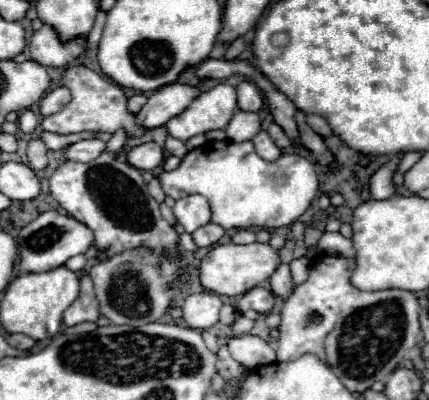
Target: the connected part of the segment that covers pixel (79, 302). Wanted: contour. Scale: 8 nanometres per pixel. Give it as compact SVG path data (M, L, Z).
M88 274L80 276L80 296L66 308L64 312L64 324L76 326L82 322L96 322L100 316L96 294L92 288L92 278Z

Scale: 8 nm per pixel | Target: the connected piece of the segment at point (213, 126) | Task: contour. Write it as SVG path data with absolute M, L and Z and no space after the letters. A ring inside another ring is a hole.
M218 84L198 96L180 116L172 118L166 124L166 130L170 136L186 142L196 134L226 128L236 110L236 88L230 84Z

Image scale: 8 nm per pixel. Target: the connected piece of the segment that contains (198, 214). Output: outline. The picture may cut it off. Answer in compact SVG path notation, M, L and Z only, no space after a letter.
M186 196L176 200L176 206L172 208L178 222L184 226L186 232L194 232L196 228L210 222L210 206L204 196Z

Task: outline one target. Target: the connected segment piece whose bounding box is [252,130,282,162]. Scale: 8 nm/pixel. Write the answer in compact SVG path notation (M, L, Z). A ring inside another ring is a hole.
M264 130L260 134L256 134L252 142L254 142L254 148L256 148L258 156L268 160L268 162L274 162L274 160L278 160L282 156L282 150L272 142L268 132L264 132Z

